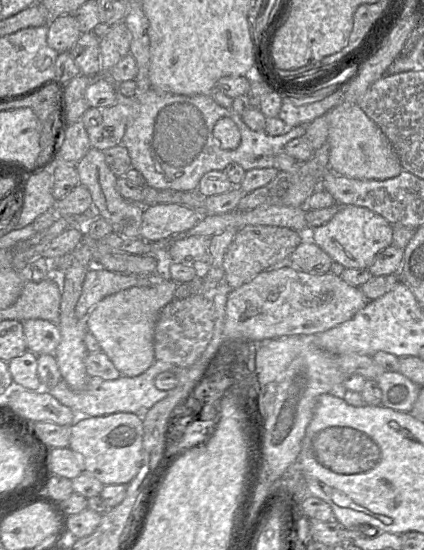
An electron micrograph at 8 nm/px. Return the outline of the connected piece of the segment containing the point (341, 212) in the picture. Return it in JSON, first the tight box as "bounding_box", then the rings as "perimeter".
{"bounding_box":[307,205,393,269],"perimeter":[[[340,205],[338,212],[326,224],[309,229],[307,239],[322,248],[333,261],[345,268],[368,269],[375,256],[393,243],[393,225],[366,207]]]}

